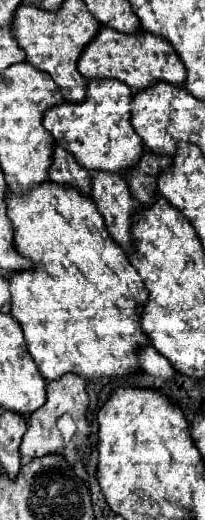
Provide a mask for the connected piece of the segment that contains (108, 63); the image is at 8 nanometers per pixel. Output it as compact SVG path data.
M100 27L94 39L84 47L78 59L78 71L84 77L102 77L102 79L120 79L130 85L132 91L140 91L156 81L168 81L174 85L182 85L186 81L186 69L182 67L180 57L174 53L174 47L152 33L118 33L112 27Z

